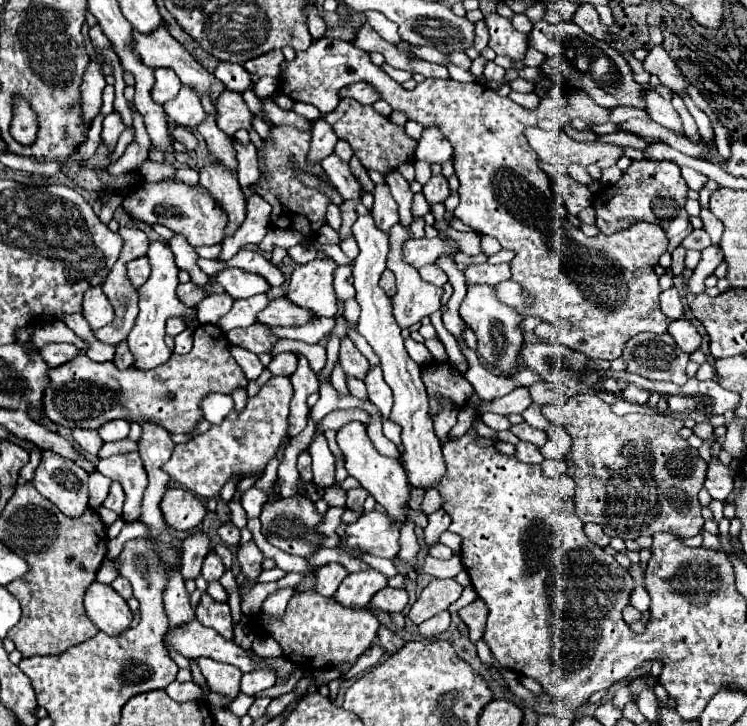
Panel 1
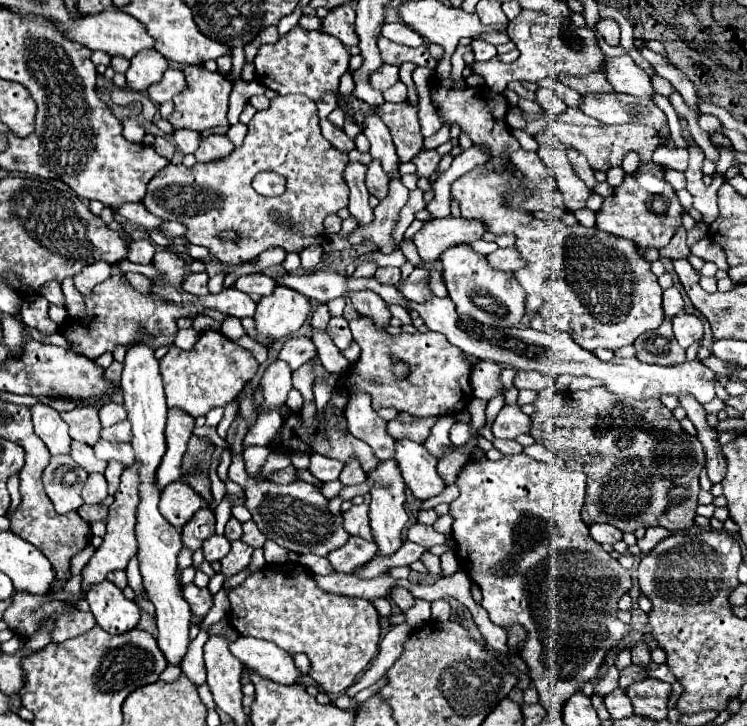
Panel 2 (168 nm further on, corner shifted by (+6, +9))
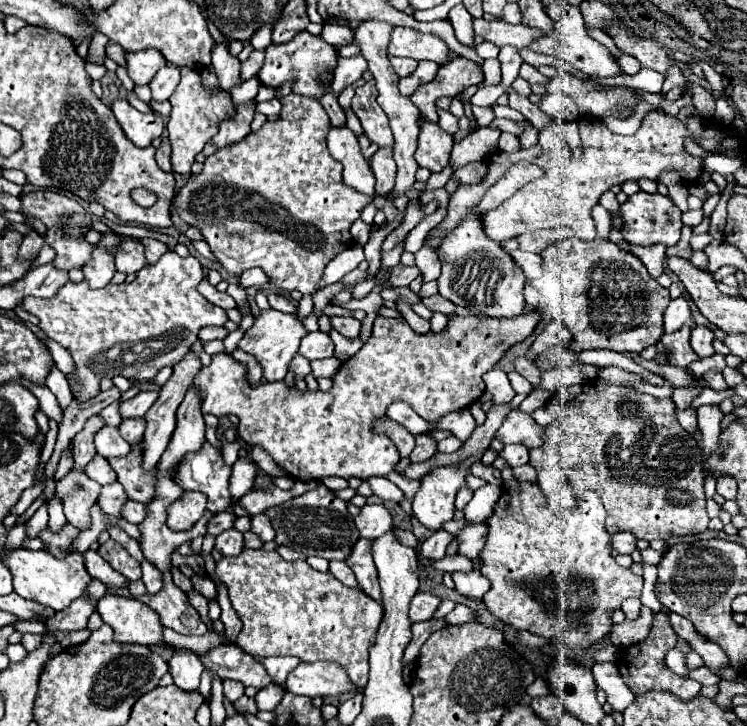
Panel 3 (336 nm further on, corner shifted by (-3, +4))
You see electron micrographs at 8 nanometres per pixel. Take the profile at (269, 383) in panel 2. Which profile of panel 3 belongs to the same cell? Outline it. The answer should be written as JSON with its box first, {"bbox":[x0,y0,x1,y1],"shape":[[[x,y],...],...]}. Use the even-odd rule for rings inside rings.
{"bbox":[291,355,311,377],"shape":[[[295,355],[295,359],[291,359],[291,369],[295,371],[297,377],[305,377],[307,373],[311,373],[311,367],[309,367],[309,361],[303,359],[303,355]]]}

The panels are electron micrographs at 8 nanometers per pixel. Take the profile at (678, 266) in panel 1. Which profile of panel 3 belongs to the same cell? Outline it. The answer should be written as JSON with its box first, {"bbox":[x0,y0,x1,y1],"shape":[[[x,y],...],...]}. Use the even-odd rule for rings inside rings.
{"bbox":[667,227,691,259],"shape":[[[683,227],[681,239],[677,245],[667,247],[667,257],[683,257],[683,259],[691,259],[691,247],[689,247],[689,239],[691,239],[691,227]]]}

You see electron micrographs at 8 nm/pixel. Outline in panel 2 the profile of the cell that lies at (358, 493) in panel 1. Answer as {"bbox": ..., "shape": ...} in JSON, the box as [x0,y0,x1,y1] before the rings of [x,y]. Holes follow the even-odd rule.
{"bbox":[338,458,366,486],"shape":[[[350,458],[346,464],[344,464],[344,470],[340,472],[340,478],[338,478],[344,486],[354,486],[354,484],[362,484],[366,480],[366,474],[364,470],[358,466],[358,460],[356,458]]]}

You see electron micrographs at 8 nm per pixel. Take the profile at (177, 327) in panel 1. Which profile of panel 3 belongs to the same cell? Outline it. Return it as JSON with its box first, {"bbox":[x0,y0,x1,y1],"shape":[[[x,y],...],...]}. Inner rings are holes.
{"bbox":[199,327,229,341],"shape":[[[205,327],[201,329],[199,333],[199,339],[201,341],[209,341],[209,339],[225,339],[229,333],[225,327]]]}

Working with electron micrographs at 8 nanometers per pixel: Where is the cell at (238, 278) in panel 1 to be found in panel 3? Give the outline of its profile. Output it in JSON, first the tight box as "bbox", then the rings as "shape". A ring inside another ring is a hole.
{"bbox":[269,293,297,313],"shape":[[[271,293],[271,295],[269,295],[269,303],[271,303],[271,307],[277,309],[277,311],[283,311],[283,313],[297,313],[297,305],[293,305],[293,303],[291,303],[287,297],[283,297],[283,295]]]}

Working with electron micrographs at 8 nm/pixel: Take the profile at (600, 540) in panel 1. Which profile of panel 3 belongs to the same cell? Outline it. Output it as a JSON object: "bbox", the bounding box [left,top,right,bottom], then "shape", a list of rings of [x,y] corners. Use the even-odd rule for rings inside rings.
{"bbox":[613,531,637,555],"shape":[[[623,531],[623,533],[615,533],[615,535],[613,535],[613,549],[615,549],[617,553],[631,555],[631,553],[637,549],[635,543],[637,543],[635,535],[631,535],[631,533],[627,533],[627,531]]]}

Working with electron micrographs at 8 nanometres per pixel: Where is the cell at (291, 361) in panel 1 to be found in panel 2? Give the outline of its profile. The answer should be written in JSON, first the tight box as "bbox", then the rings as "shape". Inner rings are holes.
{"bbox":[278,338,316,370],"shape":[[[290,338],[284,342],[284,346],[278,352],[278,360],[284,360],[292,370],[300,368],[304,362],[308,362],[316,354],[316,346],[310,338]]]}

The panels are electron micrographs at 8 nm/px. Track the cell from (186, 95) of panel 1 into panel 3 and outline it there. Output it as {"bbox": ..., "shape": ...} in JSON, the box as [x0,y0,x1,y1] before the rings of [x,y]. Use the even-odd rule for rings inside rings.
{"bbox":[149,65,179,101],"shape":[[[171,65],[161,67],[155,75],[155,79],[151,79],[151,83],[149,83],[155,101],[167,101],[173,95],[177,85],[179,85],[179,69],[171,67]]]}

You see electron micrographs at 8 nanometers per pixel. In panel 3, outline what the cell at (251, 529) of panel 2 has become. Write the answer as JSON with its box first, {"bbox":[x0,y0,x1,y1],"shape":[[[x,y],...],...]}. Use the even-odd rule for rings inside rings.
{"bbox":[251,513,275,541],"shape":[[[259,513],[259,515],[251,517],[251,531],[257,533],[263,541],[273,541],[275,539],[275,529],[271,527],[271,519],[267,519],[265,513]]]}

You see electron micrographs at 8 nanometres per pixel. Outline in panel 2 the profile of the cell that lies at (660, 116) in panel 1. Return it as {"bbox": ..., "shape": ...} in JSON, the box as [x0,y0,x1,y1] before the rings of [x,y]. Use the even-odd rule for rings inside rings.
{"bbox":[604,56,654,100],"shape":[[[630,56],[606,58],[604,64],[606,64],[606,78],[616,92],[652,100],[654,88],[650,76],[642,68],[638,68]]]}

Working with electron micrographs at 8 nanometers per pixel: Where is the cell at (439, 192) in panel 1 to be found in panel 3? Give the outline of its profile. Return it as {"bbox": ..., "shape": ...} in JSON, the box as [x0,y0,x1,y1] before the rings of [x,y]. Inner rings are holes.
{"bbox":[415,123,453,173],"shape":[[[421,123],[419,131],[421,133],[419,133],[419,147],[415,151],[415,159],[419,167],[437,173],[449,163],[453,137],[441,127],[437,127],[437,123]]]}

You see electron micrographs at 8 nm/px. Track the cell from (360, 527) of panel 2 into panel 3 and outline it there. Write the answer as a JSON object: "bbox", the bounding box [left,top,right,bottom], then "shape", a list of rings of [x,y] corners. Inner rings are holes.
{"bbox":[355,503,393,539],"shape":[[[367,503],[361,513],[355,517],[355,525],[361,537],[377,539],[379,535],[387,533],[393,527],[391,513],[385,509],[383,503]]]}

